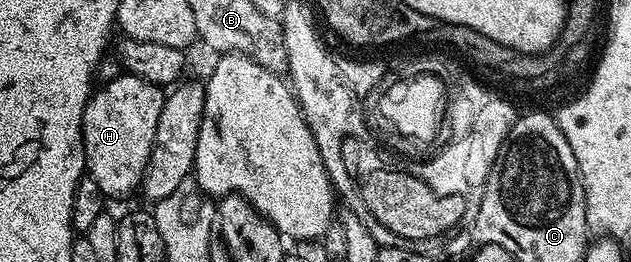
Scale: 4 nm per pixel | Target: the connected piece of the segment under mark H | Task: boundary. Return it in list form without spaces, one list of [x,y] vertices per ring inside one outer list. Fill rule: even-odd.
[[[125,72],[117,80],[102,83],[87,102],[83,117],[86,173],[108,199],[123,198],[140,189],[149,152],[153,148],[153,136],[157,136],[157,119],[161,116],[164,97],[164,91],[160,87]]]

